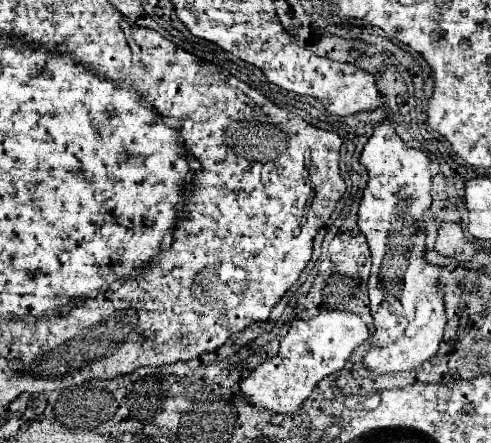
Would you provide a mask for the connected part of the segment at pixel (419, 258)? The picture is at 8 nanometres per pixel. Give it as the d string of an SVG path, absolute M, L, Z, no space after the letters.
M382 123L374 129L372 137L368 139L368 145L362 151L362 163L368 169L370 181L364 193L364 199L360 203L358 211L358 227L366 235L370 253L372 253L372 271L368 279L368 293L370 293L370 311L374 317L374 335L372 335L372 347L362 357L362 363L368 371L376 375L384 373L400 373L400 371L414 371L424 361L432 359L438 351L438 345L444 335L446 327L446 313L444 313L444 301L442 291L438 289L438 275L442 267L430 265L424 259L424 225L422 215L430 207L430 161L428 157L418 151L404 145L404 141L394 133L394 129L388 123Z

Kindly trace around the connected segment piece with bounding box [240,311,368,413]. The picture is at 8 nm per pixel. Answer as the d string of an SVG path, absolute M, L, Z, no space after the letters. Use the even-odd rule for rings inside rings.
M322 311L308 321L292 321L290 331L280 343L278 357L258 365L242 383L240 395L258 409L276 413L298 413L312 395L316 383L344 367L350 353L368 339L368 327L358 315L344 311Z

